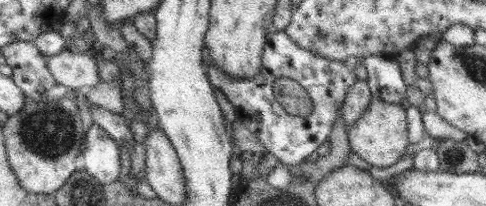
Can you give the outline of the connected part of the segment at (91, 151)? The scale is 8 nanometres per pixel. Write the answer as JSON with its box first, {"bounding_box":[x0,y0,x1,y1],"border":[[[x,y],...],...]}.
{"bounding_box":[80,124,121,185],"border":[[[92,124],[85,134],[80,164],[103,185],[115,184],[121,173],[119,144],[100,126]]]}

